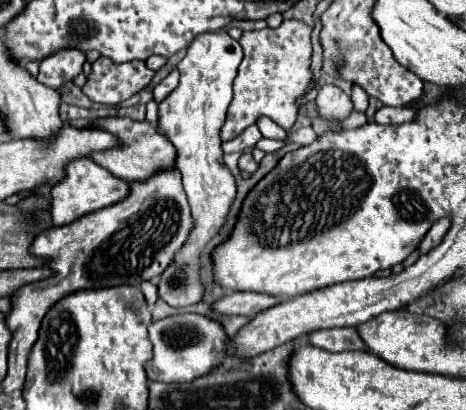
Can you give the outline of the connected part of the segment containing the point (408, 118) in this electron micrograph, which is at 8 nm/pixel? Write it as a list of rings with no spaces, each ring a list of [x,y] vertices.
[[[384,106],[376,112],[376,122],[378,124],[404,124],[416,120],[418,112],[414,108],[390,108]]]

